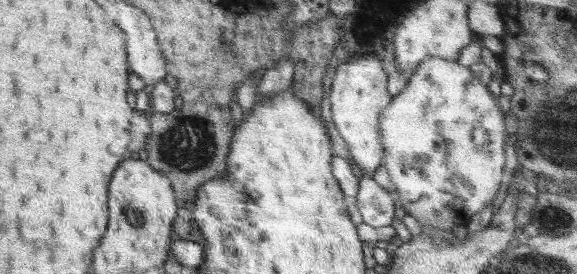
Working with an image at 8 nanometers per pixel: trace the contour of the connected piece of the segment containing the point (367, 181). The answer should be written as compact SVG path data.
M361 169L362 175L360 179L360 185L357 198L357 208L361 212L363 222L373 226L373 228L383 228L383 226L389 226L393 222L394 210L396 203L396 196L393 192L387 191L383 186L379 185L373 176L366 175L363 169Z

